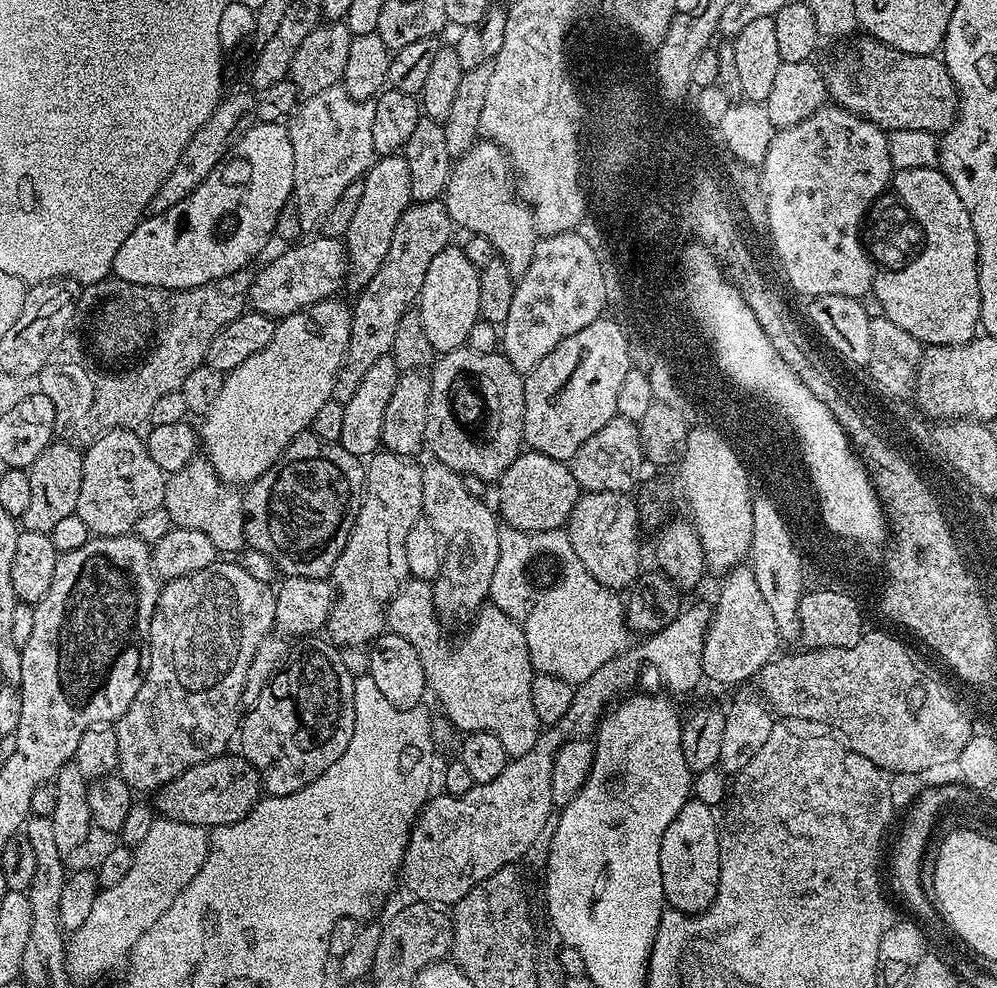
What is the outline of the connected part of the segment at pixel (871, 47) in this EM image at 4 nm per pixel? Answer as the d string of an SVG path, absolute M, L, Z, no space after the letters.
M863 39L852 48L852 68L846 61L840 60L833 66L832 73L827 73L828 95L835 103L878 125L887 133L898 130L922 130L940 134L956 121L958 93L939 55L919 56L909 52L899 52L897 48L889 48L878 40Z

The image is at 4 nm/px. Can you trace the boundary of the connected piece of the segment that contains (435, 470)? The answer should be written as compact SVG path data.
M435 462L425 463L423 470L422 516L438 530L438 538L444 545L442 566L432 584L432 601L445 621L467 621L489 599L490 580L494 578L494 566L498 566L501 525L497 513L493 509L491 512L481 497L466 490L460 473Z

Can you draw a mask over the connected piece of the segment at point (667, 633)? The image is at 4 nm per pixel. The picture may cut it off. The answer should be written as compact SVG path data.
M692 604L689 608L687 605L664 629L647 635L641 639L644 640L641 644L633 643L619 656L610 658L606 666L594 670L594 674L590 674L586 682L575 685L574 702L570 702L570 710L566 710L566 715L558 718L556 724L547 725L541 731L538 742L534 742L534 746L530 746L526 754L509 759L506 770L502 770L502 774L498 774L494 782L473 784L472 788L466 790L466 794L461 796L433 795L417 816L408 845L404 848L402 884L416 895L413 897L426 904L451 906L459 902L466 894L470 894L470 890L474 890L478 882L490 878L490 874L520 862L516 860L522 859L531 850L532 843L543 834L544 827L546 832L553 819L554 805L550 794L550 778L554 774L554 758L558 750L568 740L591 737L600 727L602 717L613 707L614 702L619 701L622 694L631 693L636 683L645 684L648 687L645 689L648 690L659 689L656 687L661 684L665 688L661 689L668 694L688 692L691 688L702 684L704 680L702 648L708 633L708 624L711 621L712 608L709 605Z

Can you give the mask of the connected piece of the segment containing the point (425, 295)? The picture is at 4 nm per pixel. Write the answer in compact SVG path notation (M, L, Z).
M449 246L442 250L430 262L430 270L426 270L426 282L422 282L422 290L418 301L418 313L422 327L430 340L433 350L438 354L453 352L465 347L470 338L470 329L480 319L478 306L478 282L480 269L475 268L464 253L463 247Z

